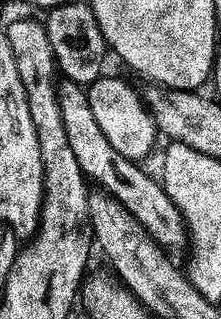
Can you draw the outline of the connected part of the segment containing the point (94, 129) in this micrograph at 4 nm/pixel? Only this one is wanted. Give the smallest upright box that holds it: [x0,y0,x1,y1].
[58,79,188,250]

